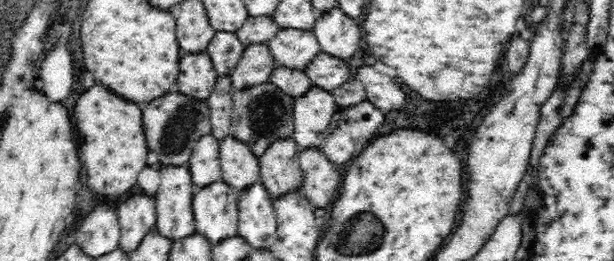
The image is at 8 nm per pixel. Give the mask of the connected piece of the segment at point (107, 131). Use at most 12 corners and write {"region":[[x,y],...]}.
{"region":[[103,82],[76,103],[101,200],[137,184],[150,152],[139,103]]}

